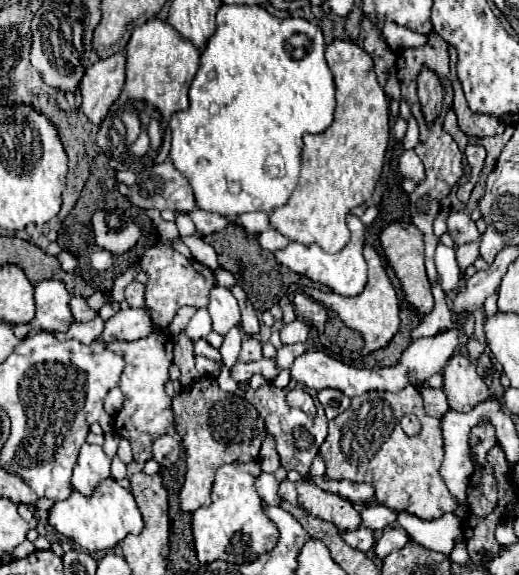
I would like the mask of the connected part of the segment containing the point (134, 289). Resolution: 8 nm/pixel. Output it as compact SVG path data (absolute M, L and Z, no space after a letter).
M132 281L126 289L124 289L126 301L130 303L130 307L144 307L144 285L138 281Z

